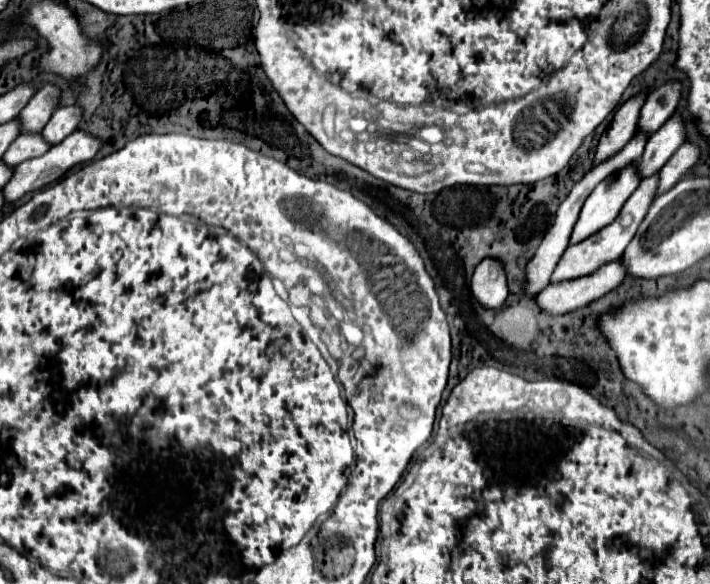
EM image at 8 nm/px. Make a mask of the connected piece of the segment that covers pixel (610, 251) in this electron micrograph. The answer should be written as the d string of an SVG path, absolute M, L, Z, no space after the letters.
M653 174L653 178L649 176L649 178L641 180L637 190L623 204L621 214L609 226L605 226L603 230L599 230L591 238L583 240L579 246L575 244L575 246L569 246L565 250L563 258L559 260L559 264L557 264L557 268L555 268L553 276L551 276L551 282L565 282L565 280L575 280L575 278L581 278L581 276L589 276L589 274L597 272L601 266L605 266L605 264L609 264L613 260L619 260L623 256L623 250L627 248L629 240L635 236L641 220L645 218L645 212L649 210L649 204L653 204L655 190L657 190L657 174Z

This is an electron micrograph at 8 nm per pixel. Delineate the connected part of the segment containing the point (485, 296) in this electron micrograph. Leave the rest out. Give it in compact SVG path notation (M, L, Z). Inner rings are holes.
M485 258L471 278L471 296L475 302L485 310L497 310L503 306L509 290L507 290L507 278L503 272L503 266L499 260Z

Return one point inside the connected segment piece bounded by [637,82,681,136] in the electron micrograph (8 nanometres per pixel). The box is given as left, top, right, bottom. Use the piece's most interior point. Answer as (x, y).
(660, 104)

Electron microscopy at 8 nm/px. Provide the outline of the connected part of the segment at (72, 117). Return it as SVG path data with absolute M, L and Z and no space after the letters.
M63 106L63 108L57 108L53 112L51 120L41 130L41 136L47 144L55 146L75 130L77 130L77 108Z

